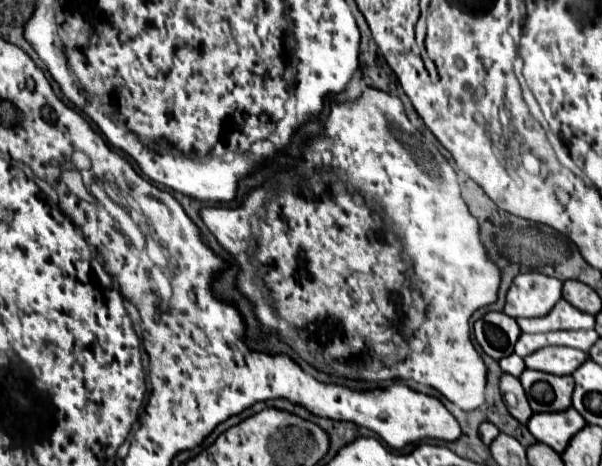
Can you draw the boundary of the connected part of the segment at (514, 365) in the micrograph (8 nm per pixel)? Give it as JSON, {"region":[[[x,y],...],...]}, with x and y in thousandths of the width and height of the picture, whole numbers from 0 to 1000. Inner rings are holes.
{"region":[[[850,758],[850,762],[837,766],[837,770],[831,770],[831,788],[834,788],[837,800],[847,800],[847,805],[854,805],[854,809],[864,809],[867,796],[874,792],[867,766],[860,766],[857,758]]]}

